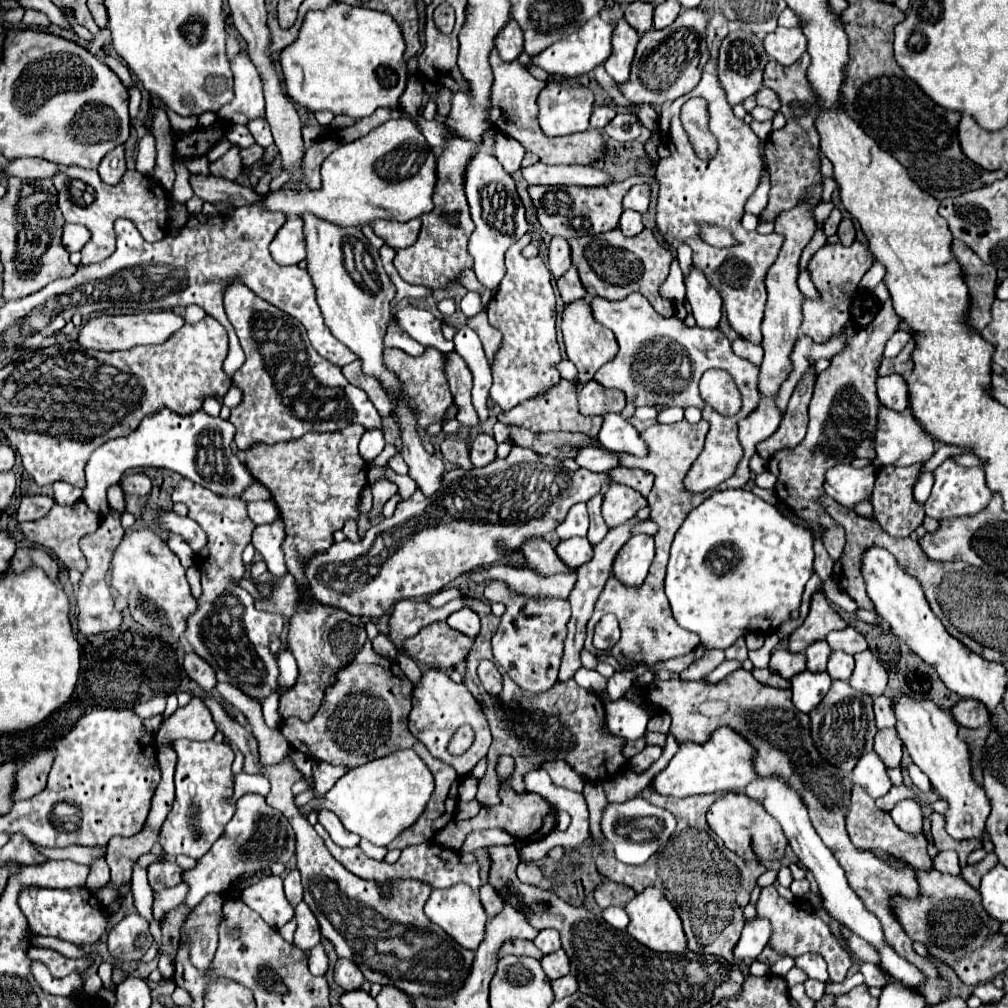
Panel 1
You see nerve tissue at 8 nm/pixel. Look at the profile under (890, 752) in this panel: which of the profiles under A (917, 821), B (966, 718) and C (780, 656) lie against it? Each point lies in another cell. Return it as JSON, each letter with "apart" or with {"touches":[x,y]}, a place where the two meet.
{"A":"apart","B":"apart","C":"apart"}

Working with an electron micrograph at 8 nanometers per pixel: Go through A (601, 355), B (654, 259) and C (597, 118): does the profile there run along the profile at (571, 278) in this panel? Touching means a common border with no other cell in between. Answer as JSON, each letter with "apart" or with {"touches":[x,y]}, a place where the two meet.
{"A":{"touches":[576,301]},"B":{"touches":[580,280]},"C":"apart"}

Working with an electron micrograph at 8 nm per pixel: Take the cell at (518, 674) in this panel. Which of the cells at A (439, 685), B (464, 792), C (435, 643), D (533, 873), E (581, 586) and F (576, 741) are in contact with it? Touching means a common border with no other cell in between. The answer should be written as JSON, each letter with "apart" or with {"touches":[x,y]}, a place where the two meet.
{"A":"apart","B":"apart","C":"apart","D":"apart","E":{"touches":[565,637]},"F":{"touches":[490,641]}}

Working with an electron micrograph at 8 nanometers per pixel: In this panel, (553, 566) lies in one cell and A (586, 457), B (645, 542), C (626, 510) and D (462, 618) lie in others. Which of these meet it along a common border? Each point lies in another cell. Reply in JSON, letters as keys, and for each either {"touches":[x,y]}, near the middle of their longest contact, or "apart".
{"A":"apart","B":"apart","C":"apart","D":"apart"}

